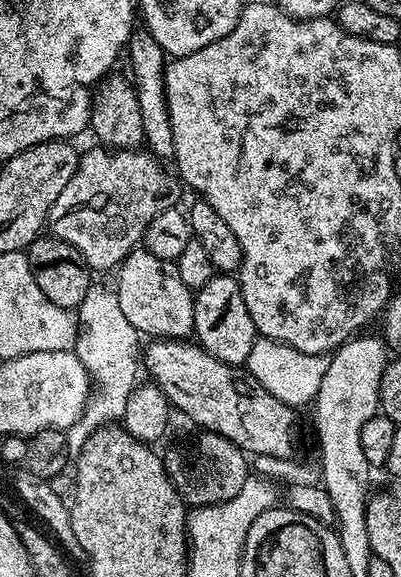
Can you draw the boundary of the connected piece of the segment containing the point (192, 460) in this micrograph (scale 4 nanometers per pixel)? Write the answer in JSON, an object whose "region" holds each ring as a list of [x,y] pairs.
{"region":[[[197,432],[193,441],[176,445],[163,454],[164,470],[180,493],[185,506],[217,505],[229,501],[242,491],[242,483],[250,476],[250,461],[244,450],[221,433]]]}

